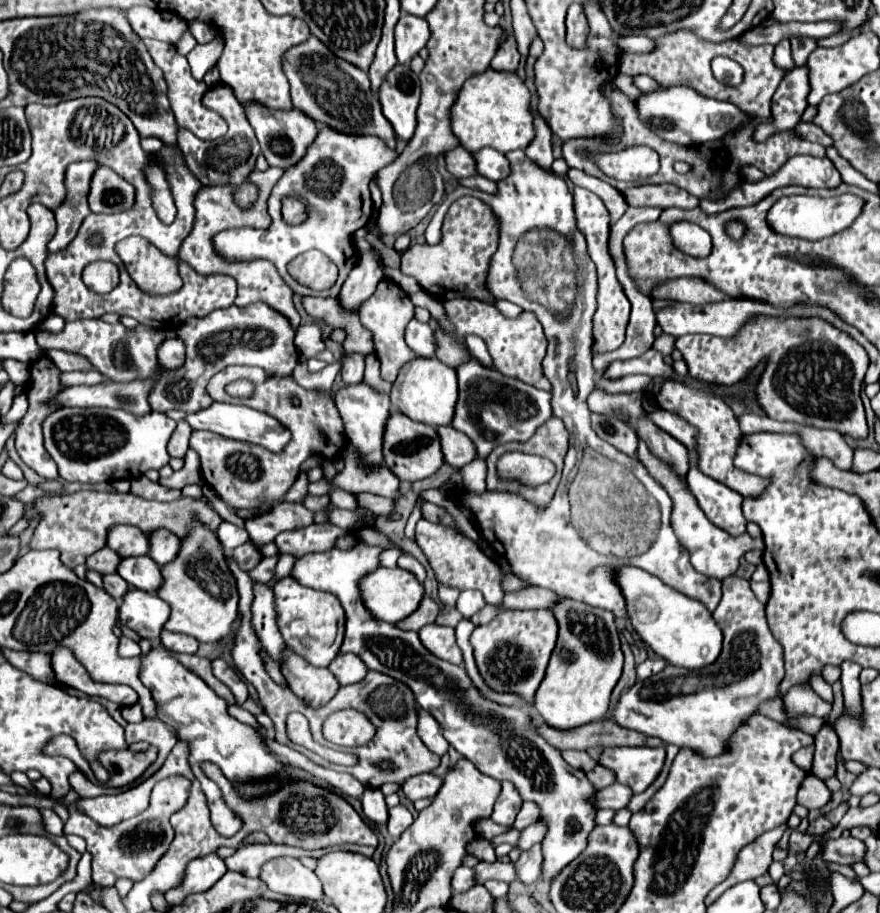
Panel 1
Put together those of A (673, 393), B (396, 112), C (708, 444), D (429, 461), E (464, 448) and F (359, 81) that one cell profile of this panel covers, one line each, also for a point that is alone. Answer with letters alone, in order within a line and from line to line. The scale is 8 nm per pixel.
A C
B
D
E
F

